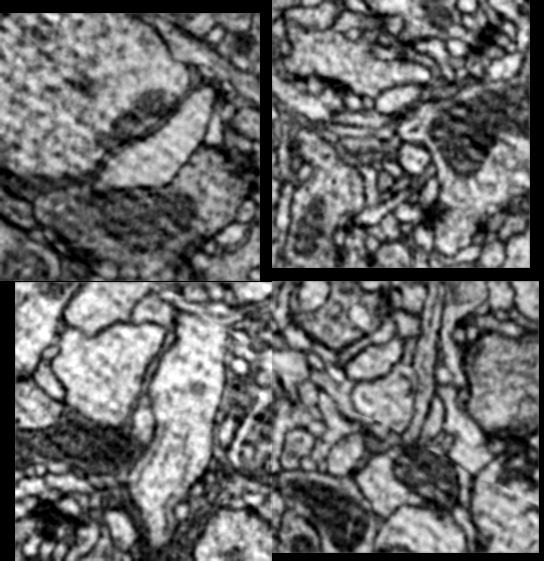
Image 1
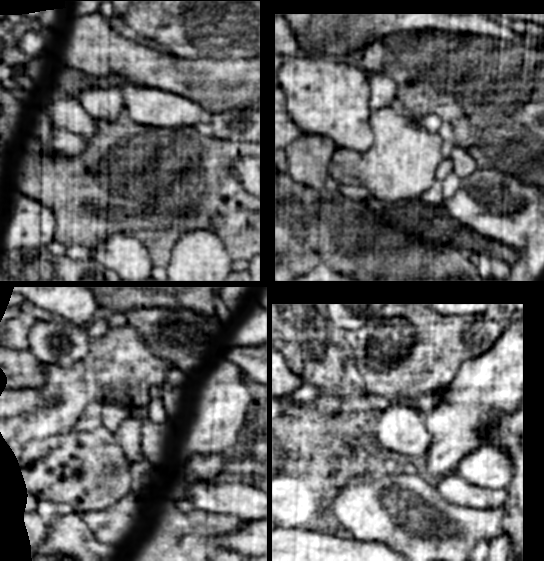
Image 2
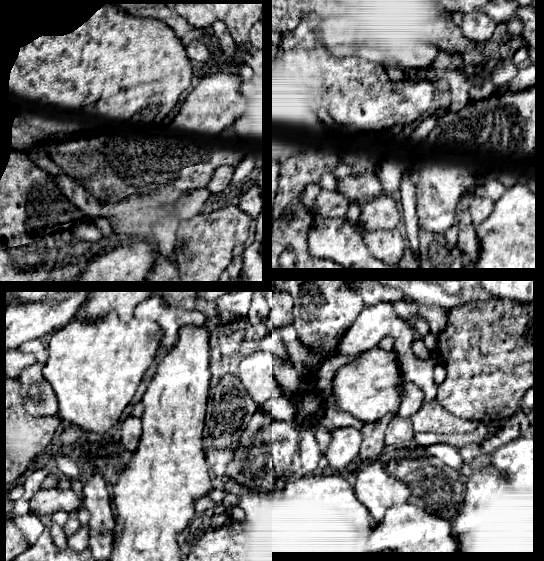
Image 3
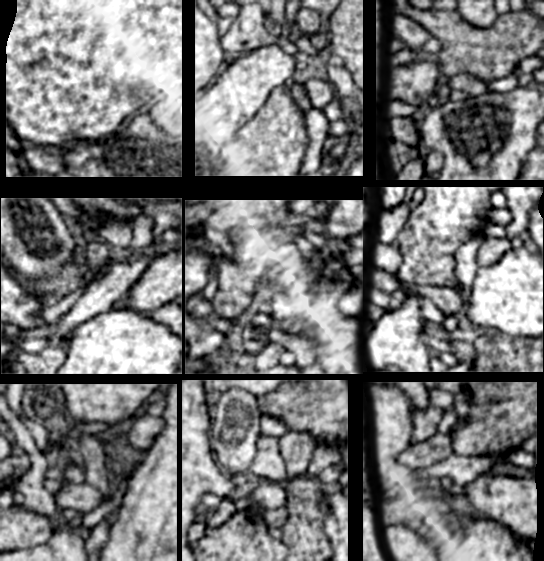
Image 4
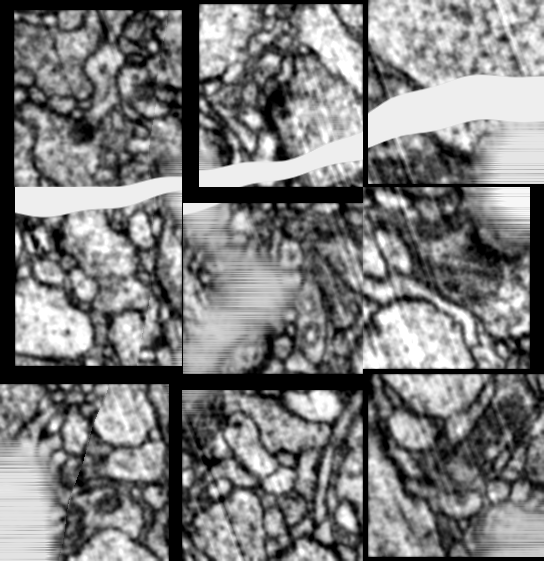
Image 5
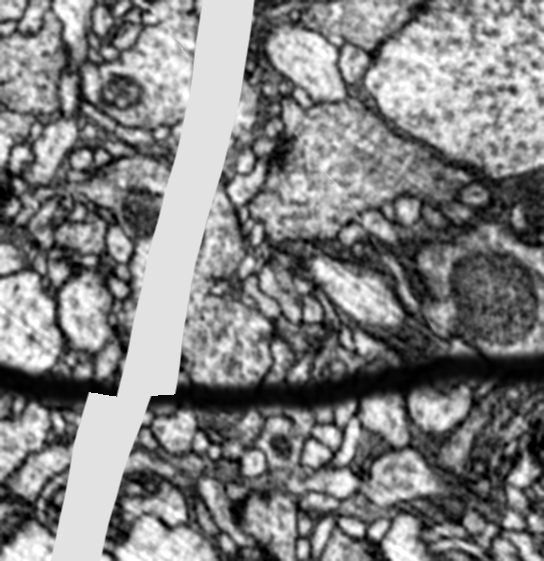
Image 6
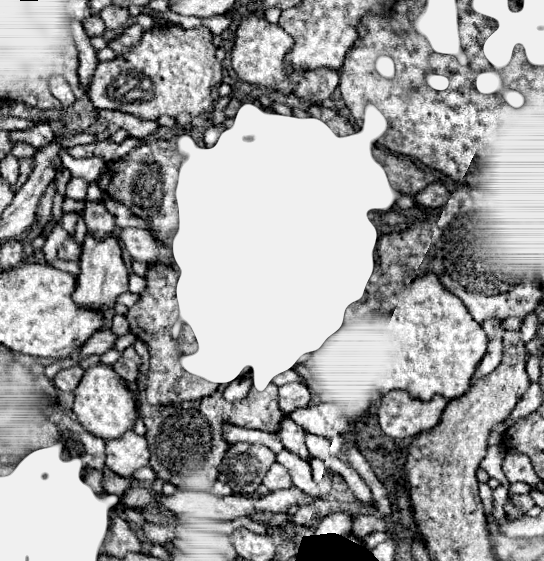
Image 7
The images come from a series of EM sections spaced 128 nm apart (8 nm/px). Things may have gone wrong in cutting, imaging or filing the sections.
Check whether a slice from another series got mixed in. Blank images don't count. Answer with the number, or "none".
2

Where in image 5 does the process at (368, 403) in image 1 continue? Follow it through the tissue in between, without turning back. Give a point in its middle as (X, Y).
(123, 417)

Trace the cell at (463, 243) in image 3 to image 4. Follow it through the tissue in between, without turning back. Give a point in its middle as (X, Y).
(465, 257)

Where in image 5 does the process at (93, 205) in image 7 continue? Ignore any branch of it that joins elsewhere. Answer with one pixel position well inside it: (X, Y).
(69, 156)

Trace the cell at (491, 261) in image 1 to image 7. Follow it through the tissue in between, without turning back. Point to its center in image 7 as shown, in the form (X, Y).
(11, 254)

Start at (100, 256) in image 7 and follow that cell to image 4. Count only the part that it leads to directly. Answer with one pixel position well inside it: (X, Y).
(395, 344)

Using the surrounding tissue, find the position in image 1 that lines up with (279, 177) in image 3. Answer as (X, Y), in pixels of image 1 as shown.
(292, 213)

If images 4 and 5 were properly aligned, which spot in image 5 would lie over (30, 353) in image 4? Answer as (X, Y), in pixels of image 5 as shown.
(508, 354)

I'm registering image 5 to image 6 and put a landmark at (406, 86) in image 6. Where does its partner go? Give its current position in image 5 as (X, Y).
(391, 31)

